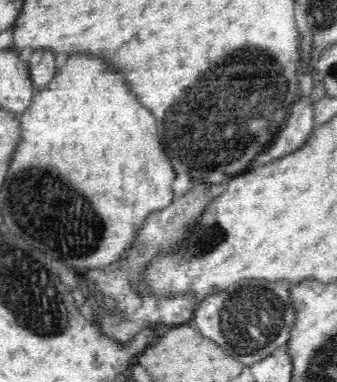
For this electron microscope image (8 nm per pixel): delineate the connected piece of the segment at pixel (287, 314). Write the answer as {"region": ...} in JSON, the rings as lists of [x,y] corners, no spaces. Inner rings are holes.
{"region":[[[245,278],[229,284],[221,293],[207,295],[197,306],[192,324],[203,336],[213,338],[233,358],[250,366],[274,349],[289,343],[297,323],[297,306],[291,289],[295,283],[283,280]]]}

